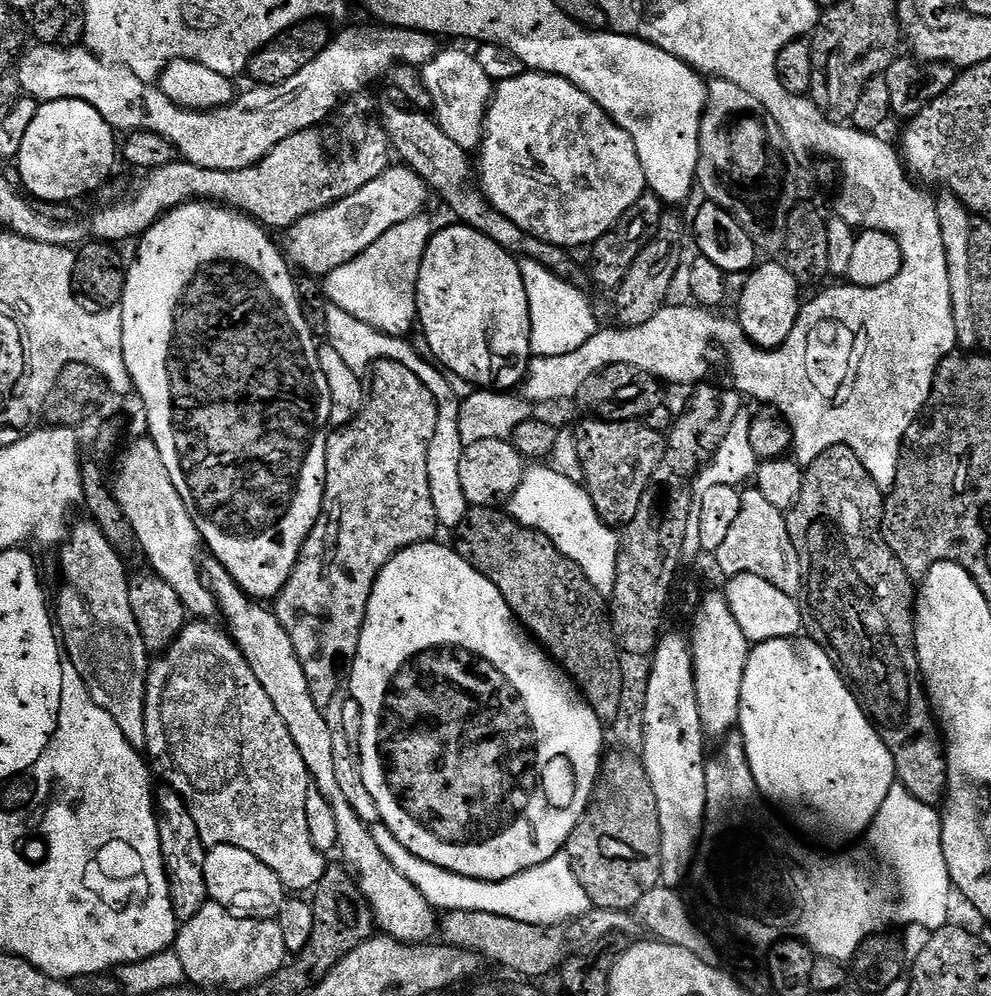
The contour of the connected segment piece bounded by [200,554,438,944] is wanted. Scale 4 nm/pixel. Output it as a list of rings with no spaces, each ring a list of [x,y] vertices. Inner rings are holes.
[[[211,554],[201,559],[200,574],[205,586],[216,599],[219,619],[224,619],[223,627],[236,643],[237,650],[246,658],[250,670],[254,670],[254,678],[262,682],[262,690],[266,690],[270,702],[274,702],[274,710],[278,710],[282,726],[290,730],[290,738],[294,738],[294,746],[298,746],[298,754],[302,754],[302,762],[306,762],[306,770],[315,791],[320,792],[332,807],[338,830],[338,856],[345,860],[341,861],[358,877],[360,889],[372,907],[379,931],[404,944],[429,943],[438,932],[437,909],[432,908],[430,902],[422,898],[422,894],[418,894],[418,886],[414,886],[414,882],[410,882],[403,874],[398,874],[398,870],[386,862],[378,846],[374,846],[371,827],[358,818],[342,794],[341,785],[334,774],[333,745],[324,709],[314,702],[310,694],[310,682],[306,682],[306,673],[302,670],[302,662],[298,662],[298,656],[294,654],[294,642],[290,642],[290,636],[286,630],[282,630],[275,611],[247,596],[242,586],[234,582],[226,566],[222,566],[222,562],[218,562]]]

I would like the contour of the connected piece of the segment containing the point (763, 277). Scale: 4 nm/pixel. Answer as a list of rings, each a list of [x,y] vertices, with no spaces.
[[[764,264],[747,273],[744,289],[740,292],[740,316],[738,322],[742,326],[744,335],[757,348],[771,350],[780,348],[790,338],[790,330],[800,317],[802,299],[800,292],[802,285],[790,274],[790,270],[783,264]]]

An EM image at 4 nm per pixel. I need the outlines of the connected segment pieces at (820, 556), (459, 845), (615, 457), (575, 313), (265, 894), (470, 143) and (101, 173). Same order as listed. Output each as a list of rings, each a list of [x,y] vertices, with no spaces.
[[[830,446],[830,450],[822,450],[814,462],[807,465],[804,472],[801,493],[798,494],[795,502],[786,512],[788,529],[790,530],[790,542],[794,542],[794,550],[798,550],[798,562],[802,566],[802,578],[804,579],[802,611],[804,613],[804,628],[807,635],[815,642],[818,647],[834,662],[834,666],[840,672],[840,677],[851,688],[856,695],[856,700],[860,703],[868,719],[876,726],[876,732],[882,738],[882,742],[890,750],[894,758],[896,767],[896,779],[898,783],[918,802],[936,806],[943,801],[948,790],[948,757],[942,739],[940,725],[936,723],[936,718],[932,714],[932,705],[928,703],[928,698],[924,690],[924,681],[920,674],[920,663],[916,657],[916,625],[914,623],[914,582],[906,574],[906,570],[900,565],[895,554],[888,548],[884,541],[884,531],[881,530],[884,521],[884,502],[886,496],[880,487],[870,478],[866,466],[850,450],[850,446]]]
[[[425,542],[422,544],[415,544],[409,548],[403,548],[403,550],[380,571],[380,576],[376,580],[374,590],[370,594],[368,613],[364,619],[364,625],[362,626],[362,634],[358,642],[356,658],[352,661],[350,669],[350,680],[352,676],[352,690],[350,689],[350,696],[354,704],[356,702],[357,706],[360,707],[358,767],[364,779],[365,787],[370,792],[370,798],[374,798],[374,805],[378,808],[380,821],[388,827],[390,834],[394,834],[394,838],[398,838],[398,842],[402,842],[402,846],[406,846],[406,850],[410,850],[410,854],[414,854],[418,858],[422,858],[434,866],[445,868],[454,874],[469,876],[475,880],[505,880],[511,876],[522,874],[526,870],[530,870],[534,866],[538,866],[550,858],[554,858],[562,851],[565,845],[567,845],[570,834],[574,830],[574,826],[578,826],[582,814],[588,808],[588,799],[592,797],[592,792],[596,788],[596,780],[600,776],[602,753],[605,751],[604,740],[606,744],[606,728],[598,718],[598,714],[594,714],[594,710],[590,710],[590,706],[585,704],[583,696],[580,695],[580,689],[572,683],[572,677],[544,651],[543,647],[538,646],[537,641],[529,635],[524,625],[517,620],[515,614],[510,610],[506,598],[502,598],[498,586],[494,586],[494,582],[490,582],[490,578],[478,574],[478,570],[474,570],[474,566],[470,566],[470,562],[466,562],[456,553],[455,547],[448,545],[447,548],[444,544],[436,543],[437,542]]]
[[[584,418],[574,428],[578,458],[582,458],[583,485],[592,495],[598,518],[613,530],[623,529],[638,514],[638,502],[646,494],[650,478],[664,457],[665,437],[646,425],[639,420]]]
[[[520,260],[522,282],[526,286],[526,298],[530,302],[530,342],[533,356],[557,356],[570,354],[578,346],[586,346],[592,337],[592,308],[588,300],[561,273],[542,266],[537,260]]]
[[[219,844],[207,849],[208,857],[204,863],[206,870],[206,890],[211,903],[222,906],[234,918],[250,918],[251,920],[271,920],[279,917],[280,909],[286,903],[284,883],[254,854],[247,850],[238,850],[238,846]]]
[[[448,48],[445,52],[444,49],[437,51],[435,58],[430,63],[424,65],[422,75],[426,90],[430,90],[432,112],[434,113],[436,125],[450,139],[458,142],[458,146],[462,146],[462,150],[466,150],[469,154],[475,153],[479,149],[481,140],[484,139],[484,115],[487,114],[488,106],[492,101],[493,80],[483,72],[482,66],[478,66],[476,57],[471,51],[463,52],[460,48]]]
[[[49,100],[41,103],[34,114],[34,122],[30,122],[30,130],[26,130],[26,138],[22,138],[22,150],[18,157],[20,163],[20,180],[24,183],[23,191],[29,197],[37,196],[48,204],[64,204],[67,200],[76,200],[87,192],[96,192],[112,176],[118,164],[118,136],[106,118],[81,100]]]

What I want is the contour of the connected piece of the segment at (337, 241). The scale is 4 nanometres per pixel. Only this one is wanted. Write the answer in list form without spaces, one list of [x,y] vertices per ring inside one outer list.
[[[389,166],[378,178],[366,182],[354,194],[334,202],[328,208],[318,210],[287,229],[286,256],[301,273],[313,278],[323,278],[338,266],[361,256],[386,230],[421,215],[424,203],[430,197],[430,189],[418,173],[407,166]]]

